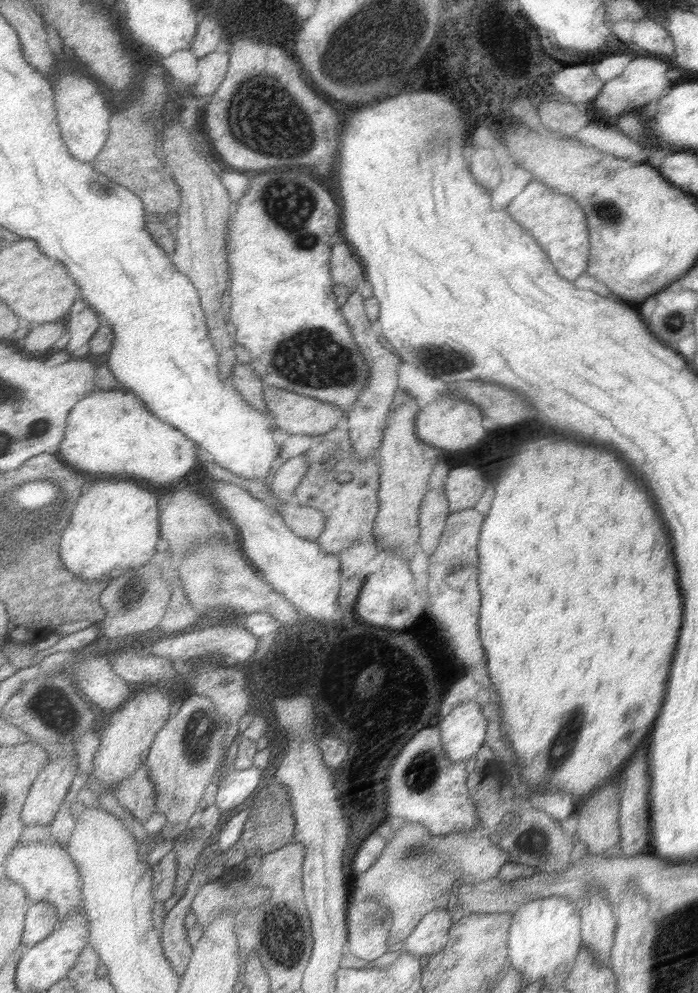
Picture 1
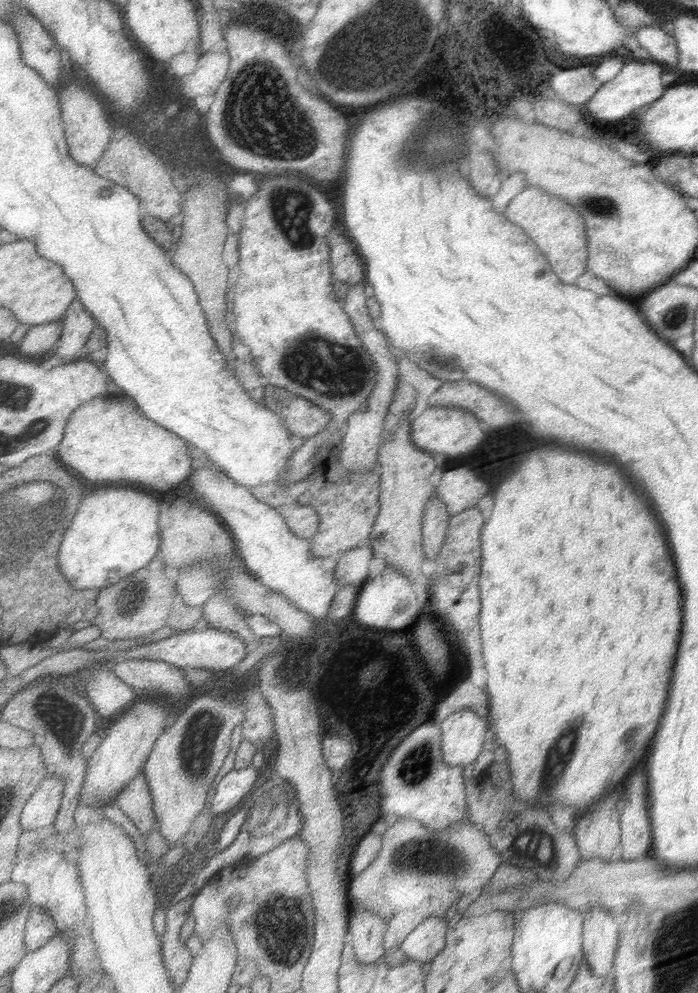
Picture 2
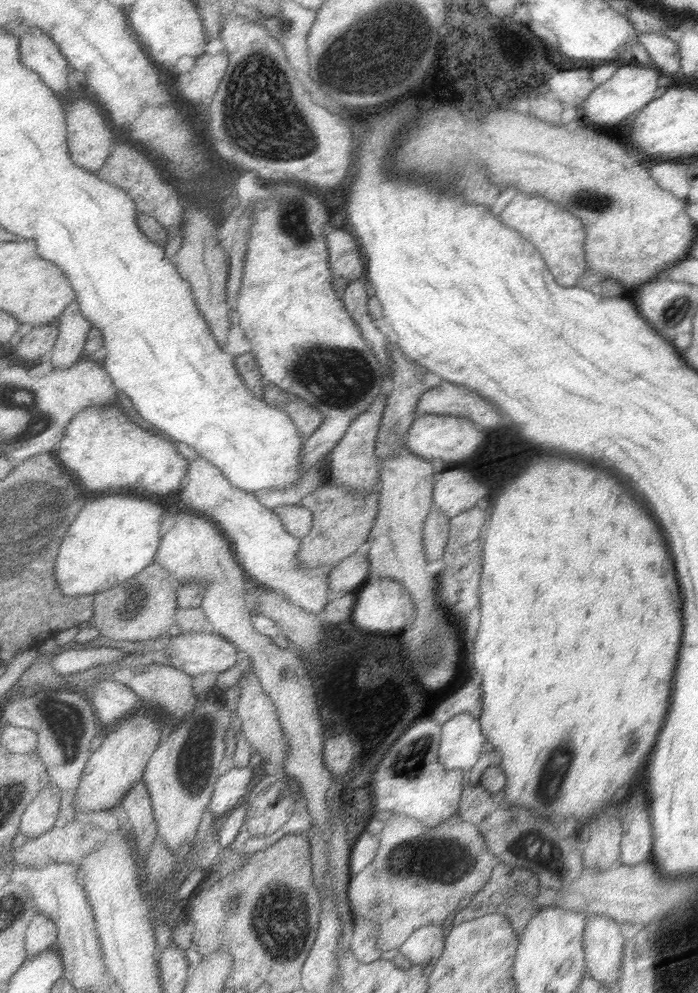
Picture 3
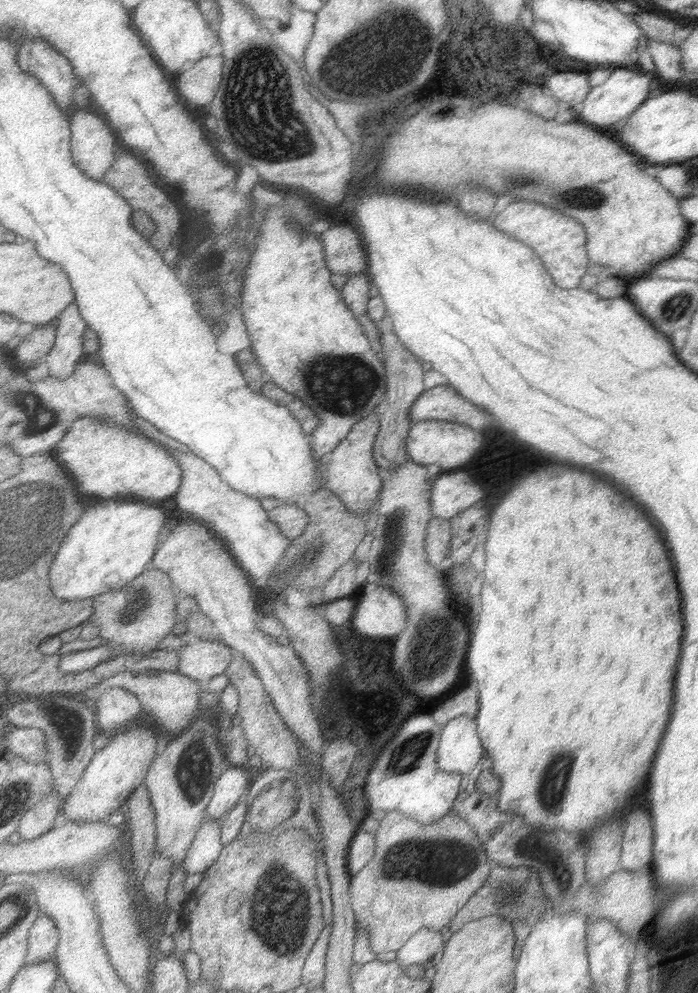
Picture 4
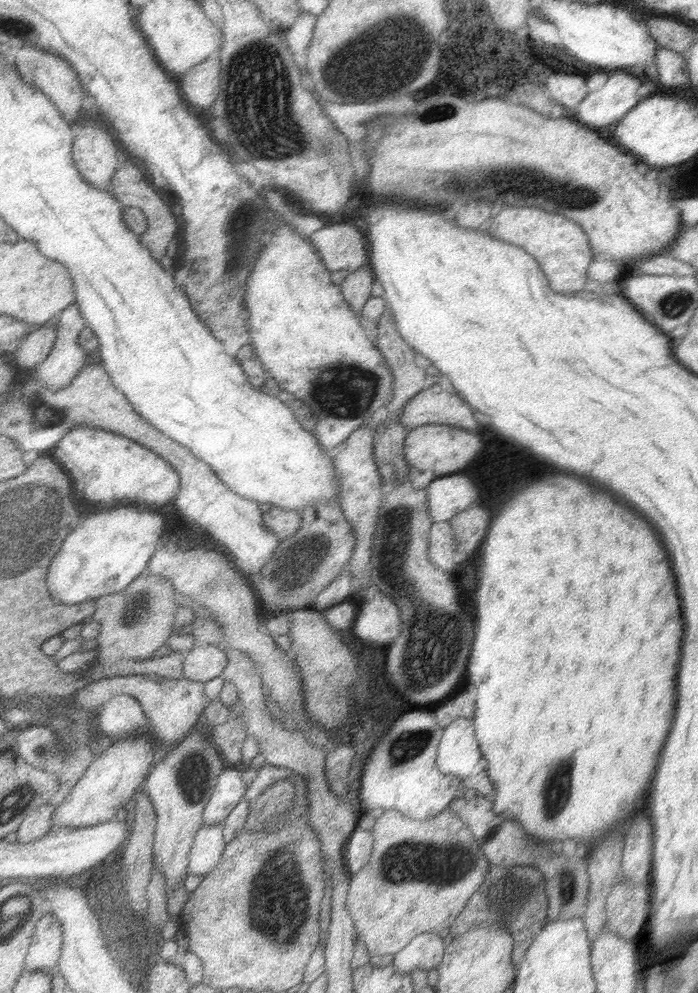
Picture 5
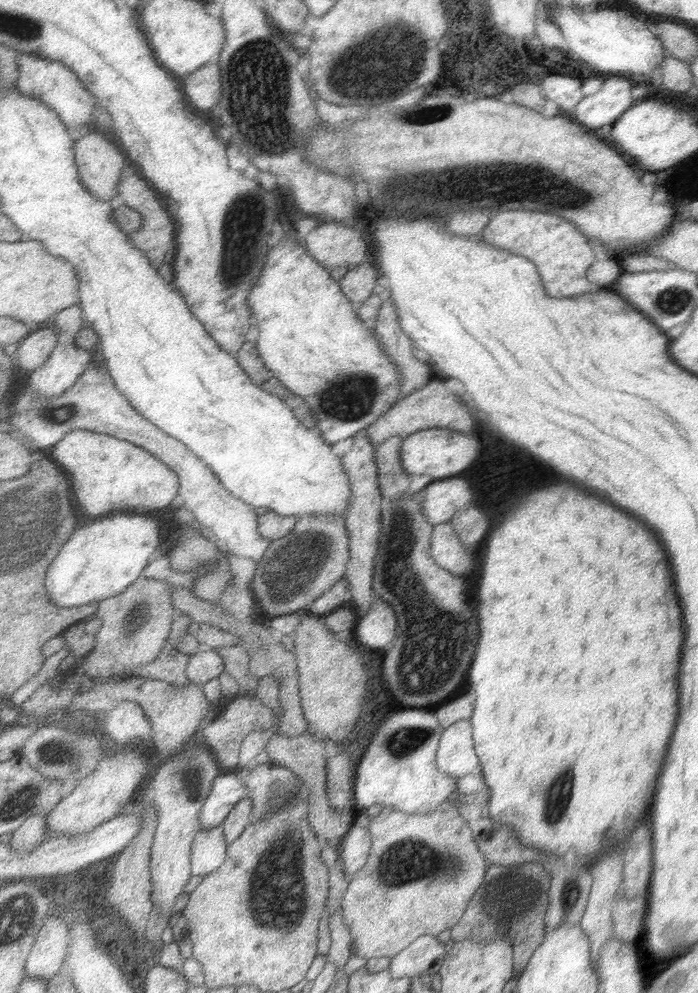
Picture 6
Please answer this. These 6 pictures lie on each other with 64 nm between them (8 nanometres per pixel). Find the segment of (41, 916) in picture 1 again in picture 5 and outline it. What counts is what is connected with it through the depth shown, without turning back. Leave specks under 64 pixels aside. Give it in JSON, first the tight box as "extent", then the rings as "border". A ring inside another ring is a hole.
{"extent":[27,914,65,970],"border":[[[45,914],[33,936],[27,970],[57,970],[65,948],[65,932],[53,914]]]}

